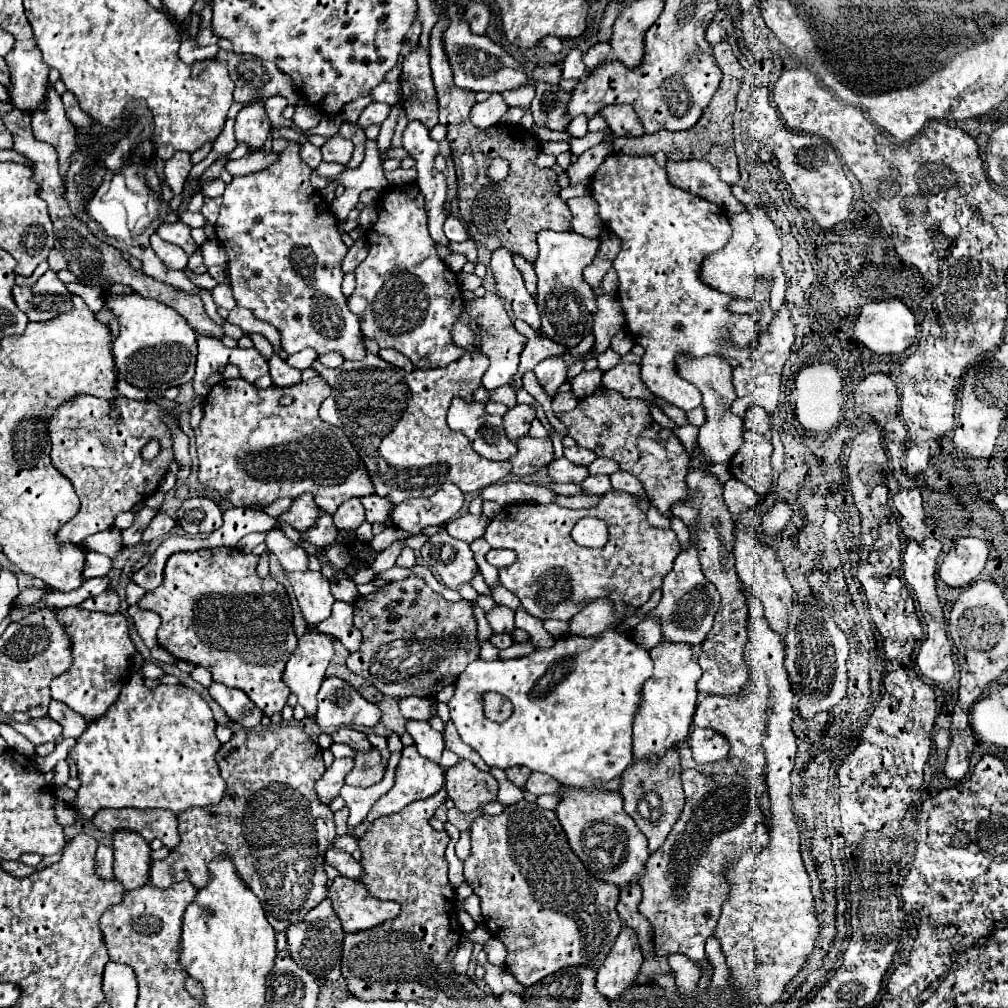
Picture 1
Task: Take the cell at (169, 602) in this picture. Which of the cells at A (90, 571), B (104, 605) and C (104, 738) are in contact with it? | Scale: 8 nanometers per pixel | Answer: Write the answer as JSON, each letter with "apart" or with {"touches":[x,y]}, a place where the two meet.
{"A":"apart","B":"apart","C":"apart"}

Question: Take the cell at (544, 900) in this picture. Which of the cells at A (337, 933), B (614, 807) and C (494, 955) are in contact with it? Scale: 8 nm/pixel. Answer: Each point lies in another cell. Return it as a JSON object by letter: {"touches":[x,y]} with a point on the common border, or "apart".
{"A":"apart","B":{"touches":[579,857]},"C":{"touches":[504,946]}}

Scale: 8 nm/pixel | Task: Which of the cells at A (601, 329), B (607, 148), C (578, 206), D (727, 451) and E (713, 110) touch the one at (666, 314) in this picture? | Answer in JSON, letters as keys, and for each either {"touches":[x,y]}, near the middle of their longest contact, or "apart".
{"A":{"touches":[621,309]},"B":{"touches":[601,164]},"C":{"touches":[598,210]},"D":{"touches":[688,379]},"E":{"touches":[633,154]}}

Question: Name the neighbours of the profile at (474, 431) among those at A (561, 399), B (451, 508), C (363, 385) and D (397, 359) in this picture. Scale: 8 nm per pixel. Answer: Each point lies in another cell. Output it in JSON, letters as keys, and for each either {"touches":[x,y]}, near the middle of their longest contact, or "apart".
{"A":"apart","B":"apart","C":{"touches":[465,435]},"D":"apart"}

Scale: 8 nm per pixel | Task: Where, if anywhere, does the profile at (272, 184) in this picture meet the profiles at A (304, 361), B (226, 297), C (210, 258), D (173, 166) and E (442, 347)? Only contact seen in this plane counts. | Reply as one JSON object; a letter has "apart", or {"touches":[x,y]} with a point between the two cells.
{"A":{"touches":[306,347]},"B":{"touches":[232,292]},"C":{"touches":[225,250]},"D":"apart","E":{"touches":[354,313]}}

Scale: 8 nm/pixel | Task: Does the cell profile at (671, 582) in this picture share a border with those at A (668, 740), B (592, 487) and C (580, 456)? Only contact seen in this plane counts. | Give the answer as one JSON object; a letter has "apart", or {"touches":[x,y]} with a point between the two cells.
{"A":{"touches":[677,641]},"B":"apart","C":"apart"}

